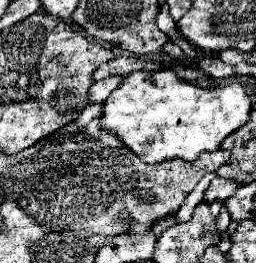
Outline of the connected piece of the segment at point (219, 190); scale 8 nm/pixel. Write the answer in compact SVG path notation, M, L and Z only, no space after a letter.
M214 177L210 187L208 187L208 191L206 191L206 199L208 199L208 203L212 203L212 201L224 201L224 199L232 197L238 189L240 189L240 183L236 183L236 181Z

